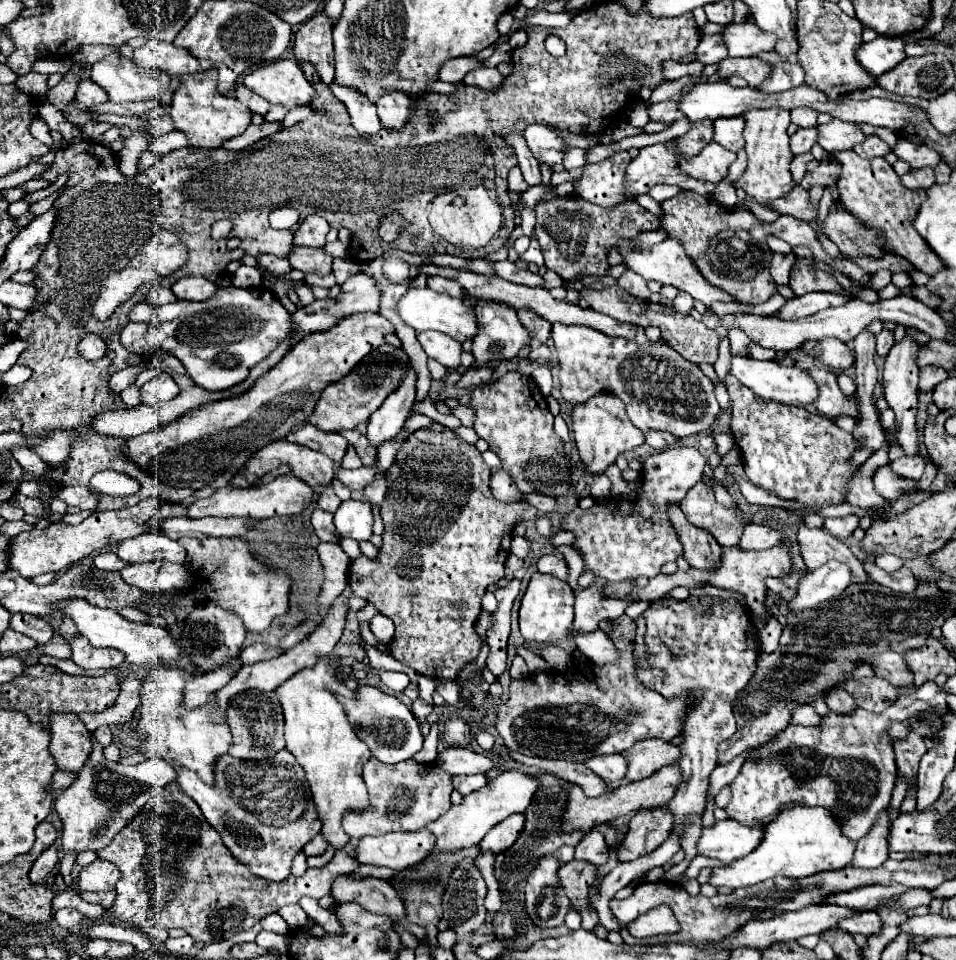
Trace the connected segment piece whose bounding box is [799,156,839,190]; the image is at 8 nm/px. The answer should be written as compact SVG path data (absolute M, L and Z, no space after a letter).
M831 156L821 160L821 166L815 168L813 172L807 172L805 178L799 182L805 190L809 190L811 186L833 186L839 178L839 164L835 160L831 160Z

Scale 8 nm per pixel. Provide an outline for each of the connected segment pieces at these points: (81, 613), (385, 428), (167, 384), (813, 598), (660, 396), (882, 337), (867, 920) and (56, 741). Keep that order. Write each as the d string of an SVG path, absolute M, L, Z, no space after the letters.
M61 600L57 604L51 604L53 612L49 618L57 620L73 620L79 634L85 636L93 646L97 648L115 648L125 654L125 662L129 664L153 664L153 662L173 662L179 658L173 638L169 636L167 628L155 626L155 624L143 624L143 622L131 622L117 614L115 610L97 608L89 604L87 600Z
M411 362L407 366L409 372L403 378L403 384L391 396L387 396L381 408L369 418L367 440L371 446L381 446L385 440L395 438L409 416L409 410L415 402L415 372L411 368Z
M161 372L159 376L151 378L143 388L141 388L141 402L143 404L157 404L157 402L165 402L171 400L173 396L177 396L181 390L175 384L175 380Z
M829 560L821 568L803 576L797 596L789 600L789 610L793 614L799 614L809 608L815 608L821 602L827 602L839 596L849 584L851 584L849 566L837 560Z
M553 324L551 338L561 368L561 394L573 406L603 390L613 390L625 402L627 416L637 428L643 432L649 428L667 430L679 438L707 430L721 410L713 394L713 382L697 364L679 356L665 342L639 346L623 338L609 338L587 326L565 324Z
M881 330L881 332L877 334L877 354L879 354L879 356L887 356L887 352L891 350L893 344L895 344L895 342L893 342L893 332Z
M855 912L849 918L841 918L839 928L851 934L859 932L863 936L869 936L871 932L879 932L879 916L875 912Z
M77 714L51 716L49 750L59 770L79 774L79 770L93 752L93 742L89 730L83 726L83 722L79 722Z

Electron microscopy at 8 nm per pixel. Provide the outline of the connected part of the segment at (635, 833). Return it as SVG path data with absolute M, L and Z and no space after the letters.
M667 806L639 810L629 822L629 832L617 850L619 862L635 860L647 852L653 852L659 844L663 844L663 840L667 840L671 826L673 814Z

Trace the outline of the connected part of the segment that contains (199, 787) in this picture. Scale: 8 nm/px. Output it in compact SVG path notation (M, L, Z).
M287 748L261 762L233 760L233 756L223 754L215 762L213 784L201 782L195 772L183 766L173 766L173 770L177 774L175 782L197 802L207 822L219 832L223 844L259 878L285 880L291 874L293 858L321 832L323 824L311 798L307 778Z

